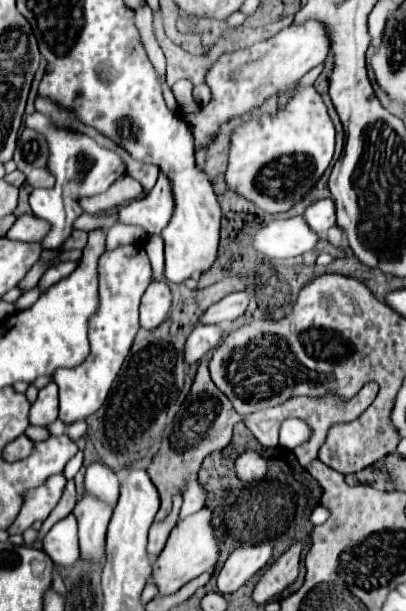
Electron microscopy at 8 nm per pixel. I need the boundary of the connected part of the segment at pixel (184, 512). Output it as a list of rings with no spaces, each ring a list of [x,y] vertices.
[[[198,476],[190,478],[190,480],[188,480],[188,488],[186,488],[186,492],[184,492],[184,502],[182,502],[180,518],[186,518],[186,516],[190,516],[190,514],[202,510],[204,498],[206,498],[206,492],[204,492],[204,488],[200,486]]]

